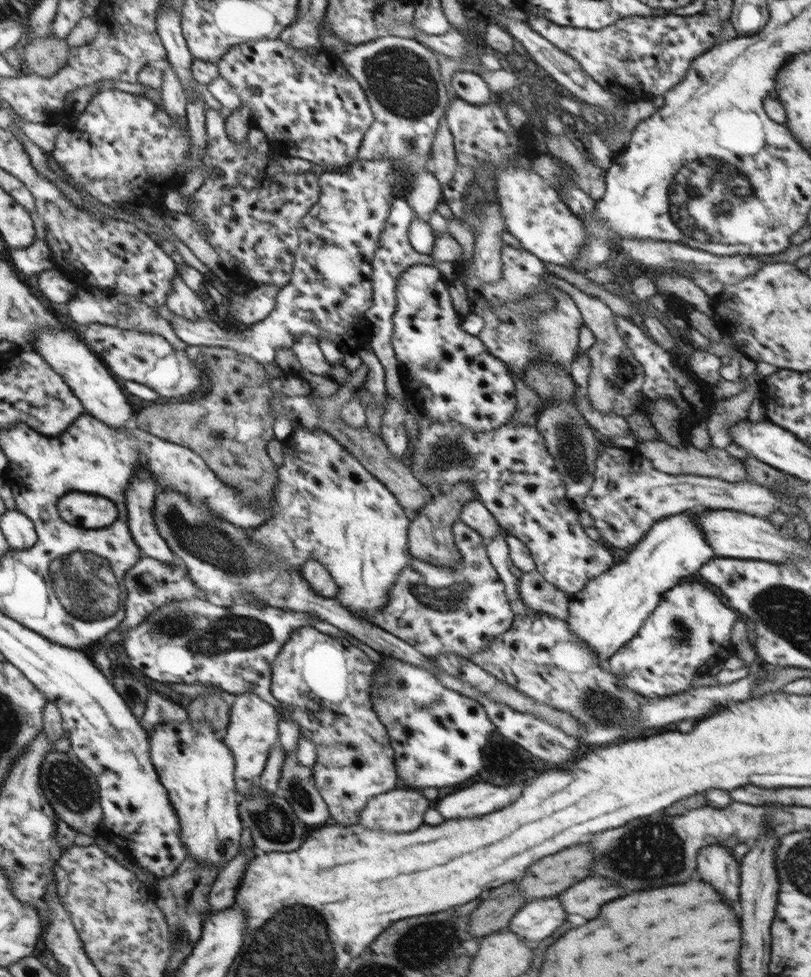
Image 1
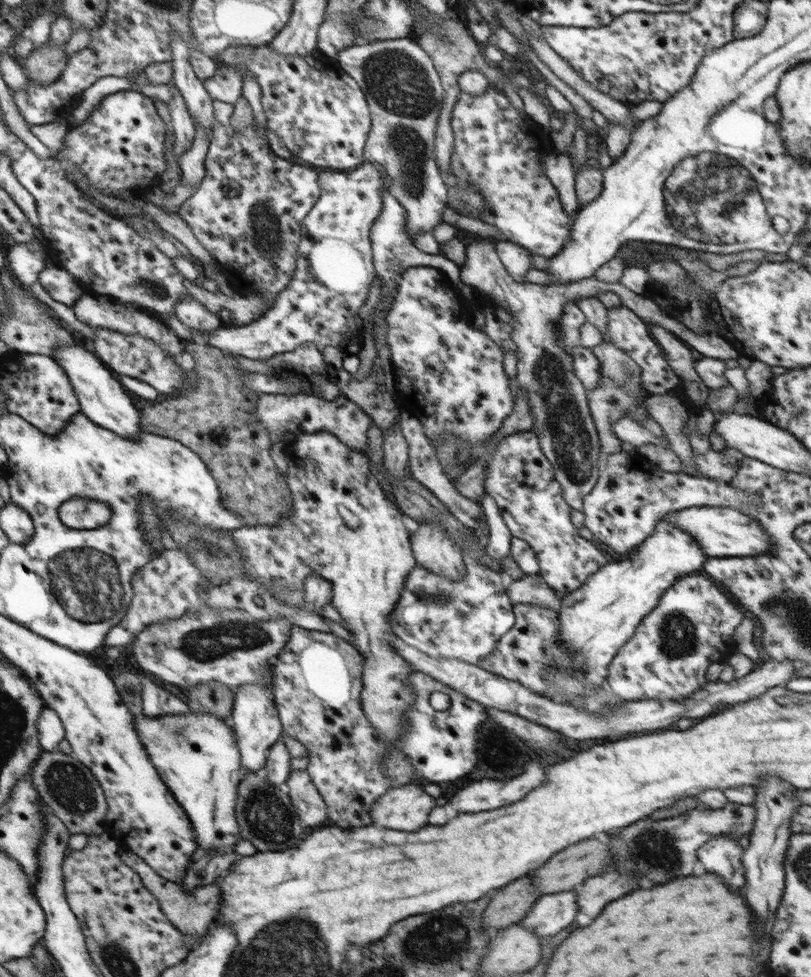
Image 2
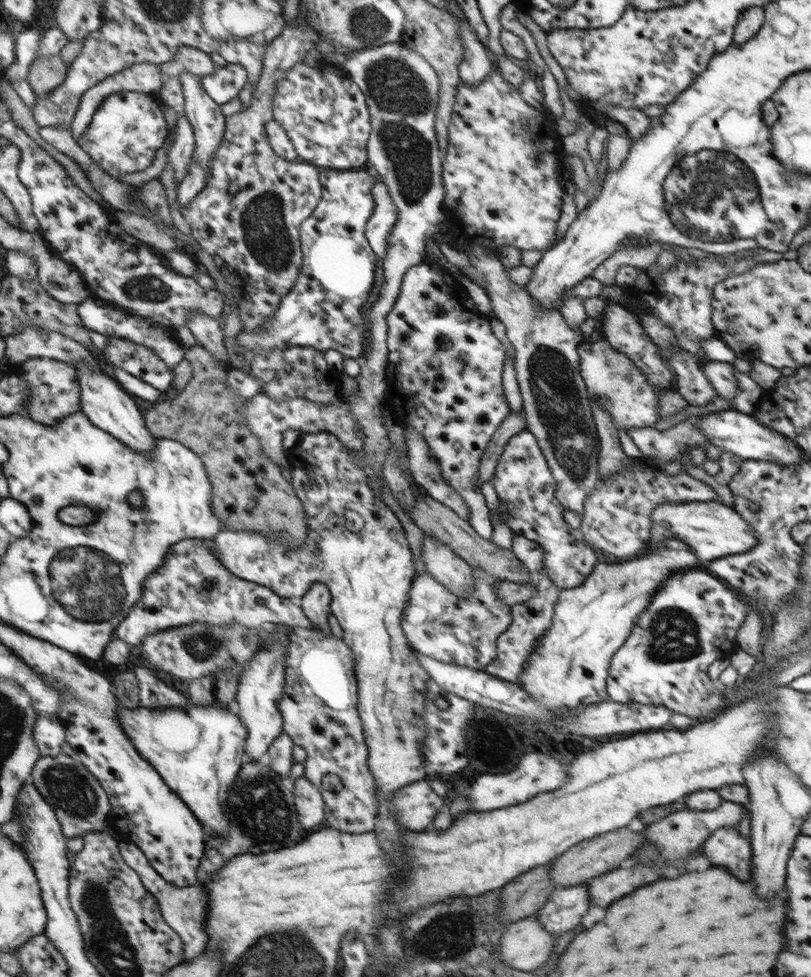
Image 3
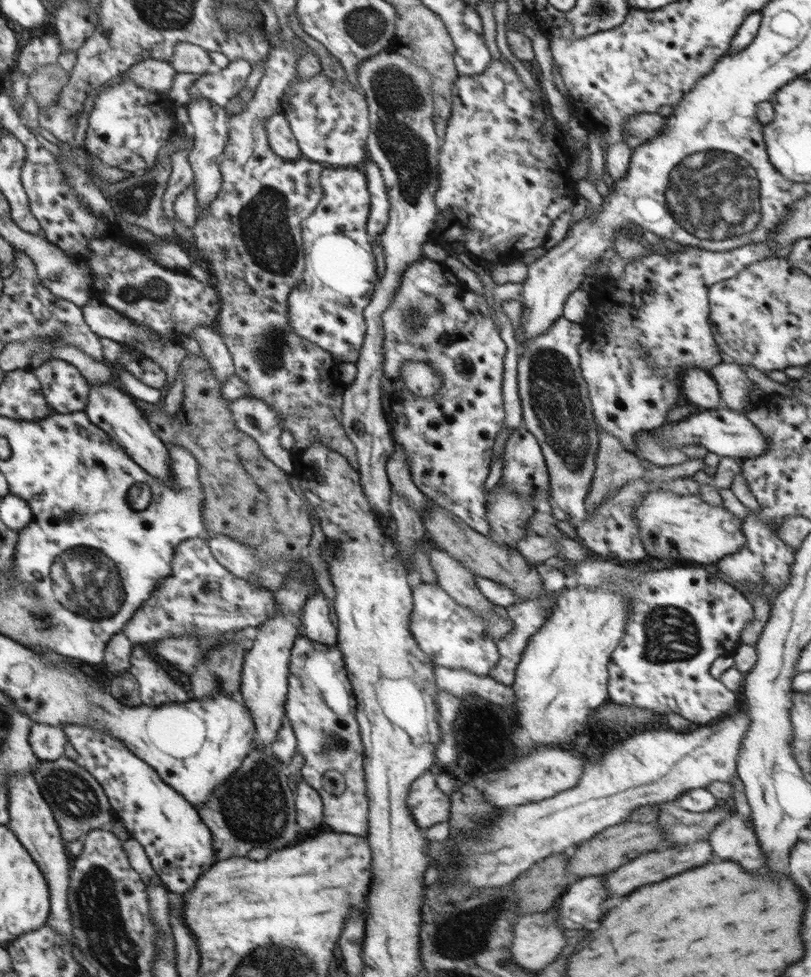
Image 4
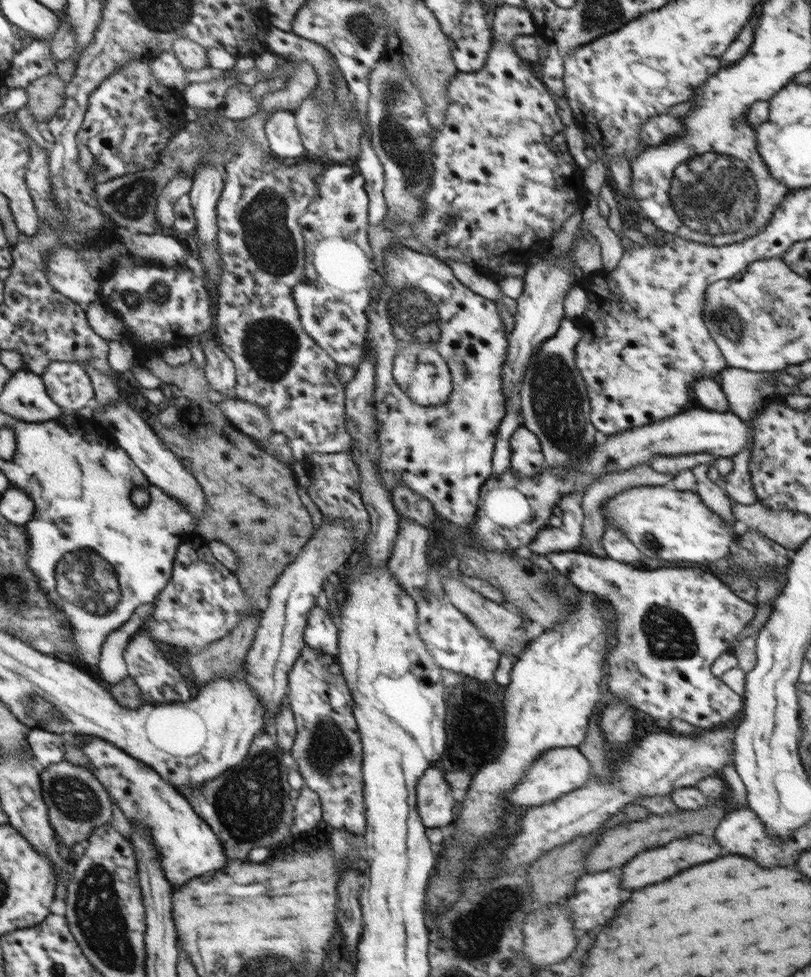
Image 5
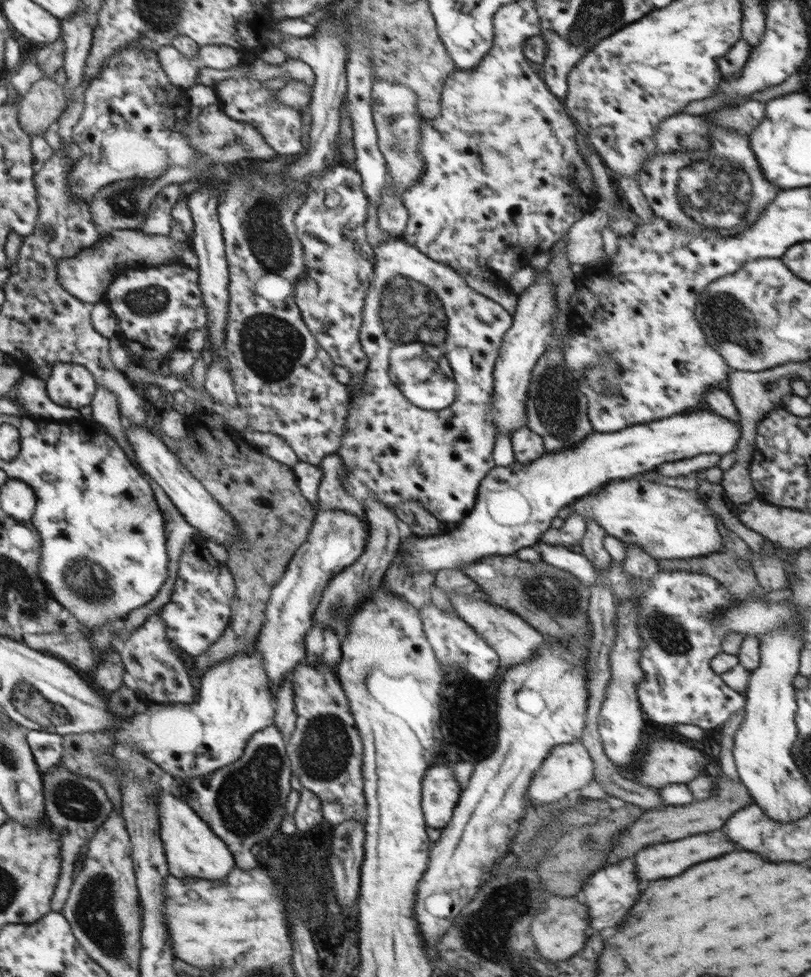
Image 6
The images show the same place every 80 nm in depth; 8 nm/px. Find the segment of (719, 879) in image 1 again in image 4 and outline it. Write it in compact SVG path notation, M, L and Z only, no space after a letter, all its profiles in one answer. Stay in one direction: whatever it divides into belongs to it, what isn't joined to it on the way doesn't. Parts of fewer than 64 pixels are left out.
M735 813L712 832L712 852L722 860L734 860L748 872L766 866L766 854L758 846L752 819Z

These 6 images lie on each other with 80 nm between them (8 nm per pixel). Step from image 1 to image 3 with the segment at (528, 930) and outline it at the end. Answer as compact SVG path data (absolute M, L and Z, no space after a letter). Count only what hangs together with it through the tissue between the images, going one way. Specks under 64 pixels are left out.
M588 882L579 885L556 888L547 903L535 915L543 927L553 935L576 928L582 916L588 914L591 898Z

